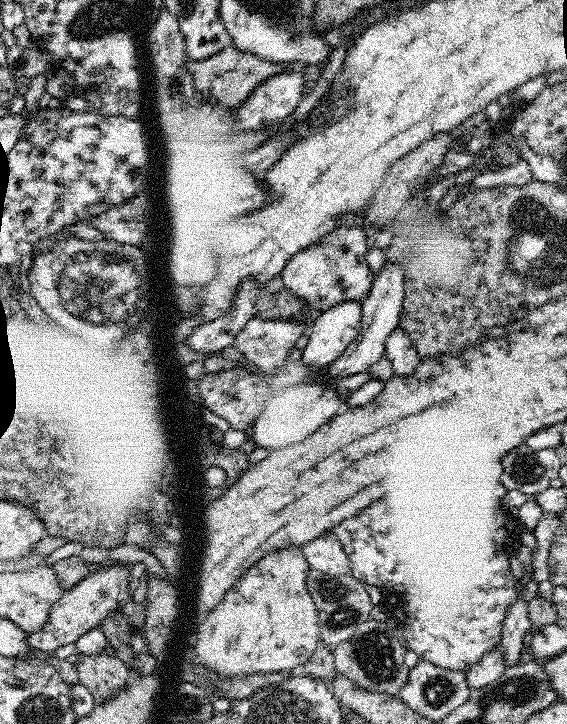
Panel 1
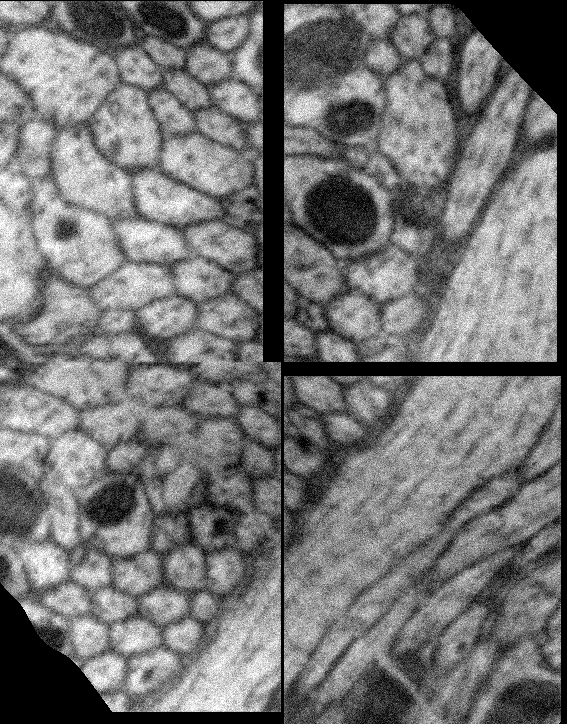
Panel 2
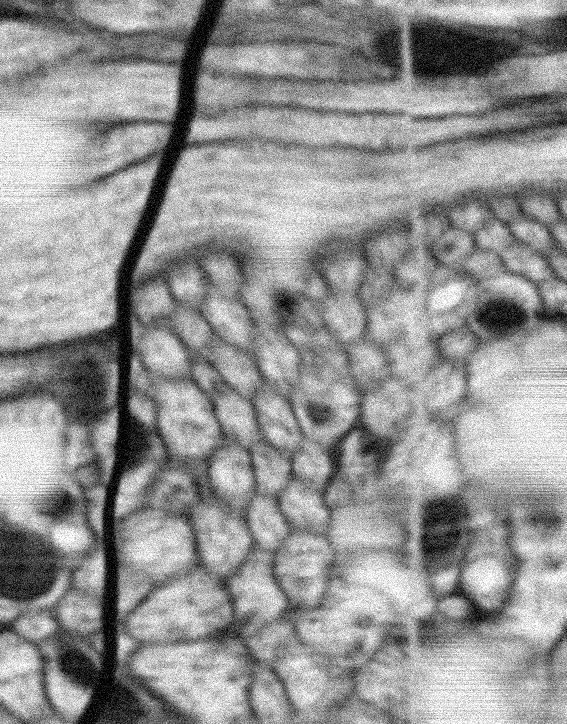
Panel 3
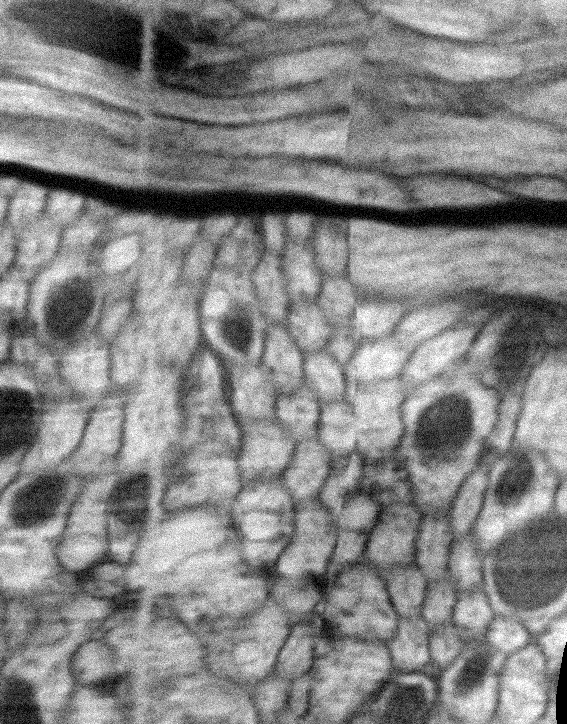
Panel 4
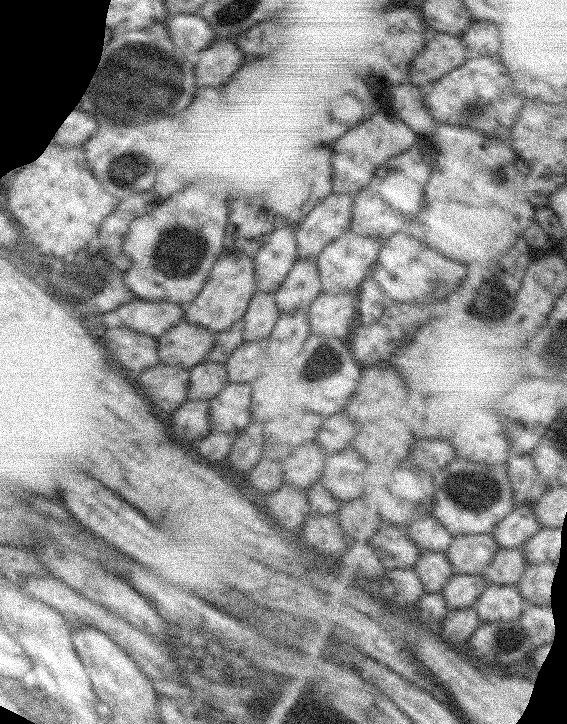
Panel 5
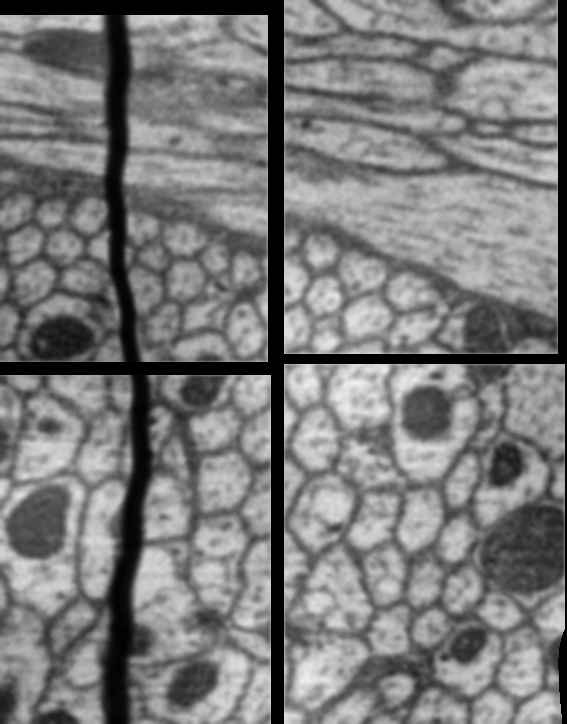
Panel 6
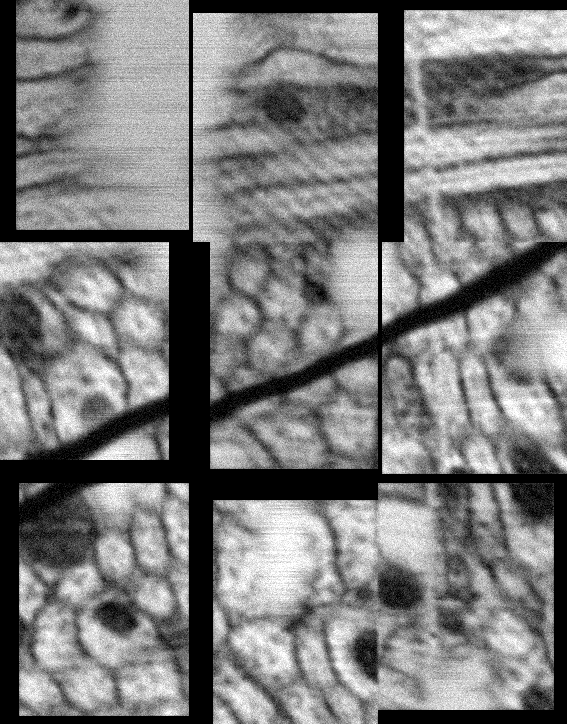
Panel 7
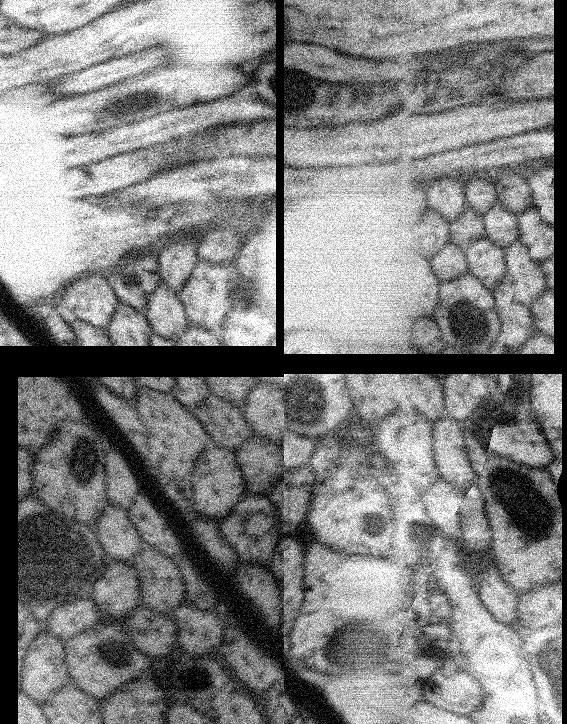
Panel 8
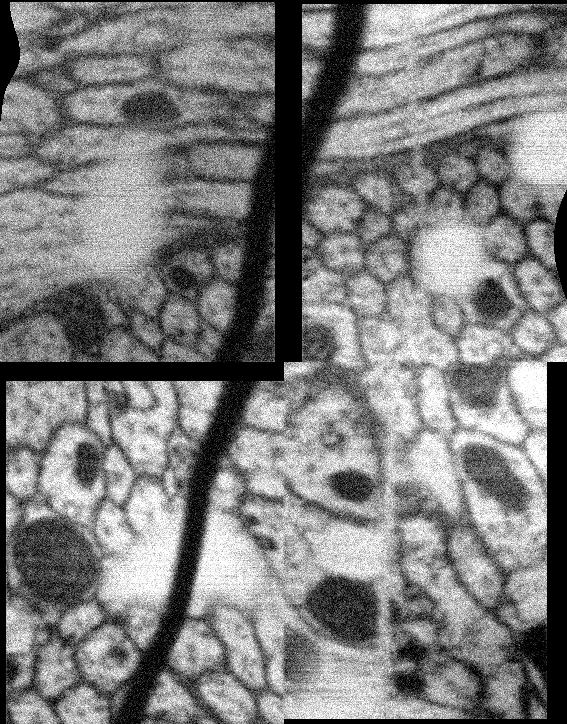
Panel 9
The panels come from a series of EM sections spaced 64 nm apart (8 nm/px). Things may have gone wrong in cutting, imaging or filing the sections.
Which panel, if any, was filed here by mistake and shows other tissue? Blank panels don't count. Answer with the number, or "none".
1

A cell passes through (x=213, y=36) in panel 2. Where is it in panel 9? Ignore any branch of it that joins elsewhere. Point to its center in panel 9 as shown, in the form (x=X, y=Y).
(x=79, y=621)

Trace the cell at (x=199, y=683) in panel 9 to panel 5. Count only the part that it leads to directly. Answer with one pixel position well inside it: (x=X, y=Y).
(x=445, y=12)

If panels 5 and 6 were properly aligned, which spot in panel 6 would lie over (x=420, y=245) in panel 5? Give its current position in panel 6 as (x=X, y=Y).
(x=160, y=542)

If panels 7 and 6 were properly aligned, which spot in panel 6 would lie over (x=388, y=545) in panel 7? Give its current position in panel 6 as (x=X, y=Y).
(x=145, y=592)

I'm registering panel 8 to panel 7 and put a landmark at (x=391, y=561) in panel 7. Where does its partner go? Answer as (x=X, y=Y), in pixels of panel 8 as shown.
(x=351, y=623)

